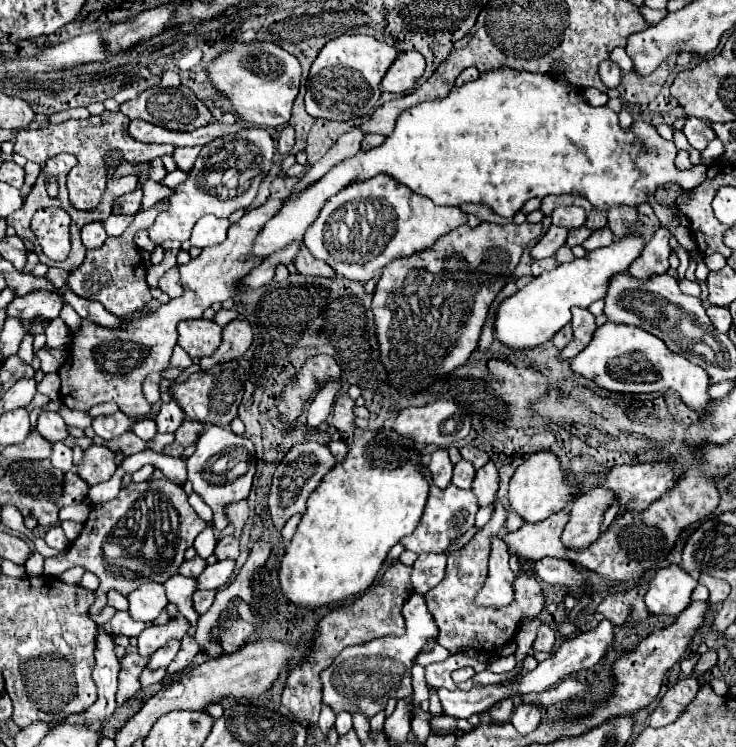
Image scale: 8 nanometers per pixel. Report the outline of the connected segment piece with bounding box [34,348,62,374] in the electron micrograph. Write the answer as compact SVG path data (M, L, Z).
M40 348L40 350L36 350L34 352L34 356L38 356L40 358L40 368L42 368L42 372L44 374L48 374L48 372L58 372L60 370L60 362L46 350L46 348Z

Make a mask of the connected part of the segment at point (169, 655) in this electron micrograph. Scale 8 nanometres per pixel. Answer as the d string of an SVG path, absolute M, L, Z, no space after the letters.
M172 640L172 642L166 644L162 650L156 650L156 652L152 654L152 658L150 658L150 662L148 662L148 668L150 668L150 670L156 670L156 668L160 668L160 666L168 666L168 664L174 660L174 656L176 656L178 650L180 650L180 640Z

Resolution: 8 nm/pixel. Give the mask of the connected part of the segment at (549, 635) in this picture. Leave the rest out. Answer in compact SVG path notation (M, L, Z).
M540 626L538 628L538 636L536 636L532 648L536 652L552 652L554 642L556 642L556 630L550 628L550 626Z

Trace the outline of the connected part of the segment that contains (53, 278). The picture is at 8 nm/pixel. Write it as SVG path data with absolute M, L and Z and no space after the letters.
M50 268L50 270L46 272L46 280L50 280L50 284L52 284L54 288L62 288L62 286L66 284L66 280L68 280L68 272L64 272L64 270L60 270L60 268Z

